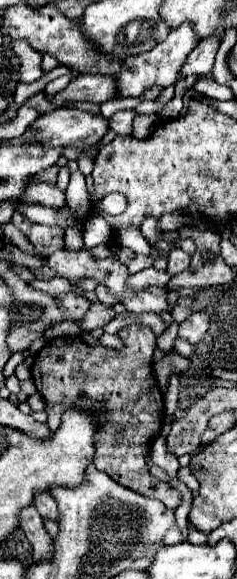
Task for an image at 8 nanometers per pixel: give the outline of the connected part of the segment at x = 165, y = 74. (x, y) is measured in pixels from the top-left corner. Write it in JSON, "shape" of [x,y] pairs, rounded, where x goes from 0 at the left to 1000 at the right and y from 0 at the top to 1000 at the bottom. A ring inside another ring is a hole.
{"shape":[[[768,40],[751,50],[726,50],[709,64],[667,74],[641,88],[624,92],[582,92],[574,98],[540,98],[523,105],[523,119],[489,130],[489,143],[506,147],[506,171],[523,168],[591,168],[650,147],[675,154],[700,154],[751,140],[751,126],[793,98],[793,92],[835,78],[827,57],[810,54],[802,40]]]}

